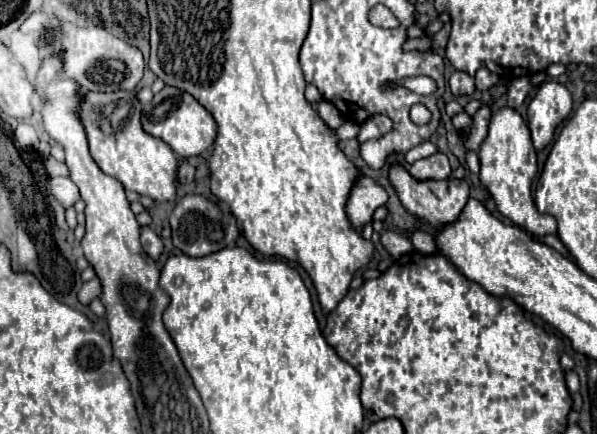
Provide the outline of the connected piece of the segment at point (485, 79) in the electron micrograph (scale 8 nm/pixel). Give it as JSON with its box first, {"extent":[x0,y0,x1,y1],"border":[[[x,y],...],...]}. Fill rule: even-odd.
{"extent":[476,68,498,90],"border":[[[480,68],[480,70],[476,72],[476,88],[478,88],[478,90],[488,90],[488,88],[492,88],[496,82],[498,82],[498,76],[492,74],[490,70]]]}

